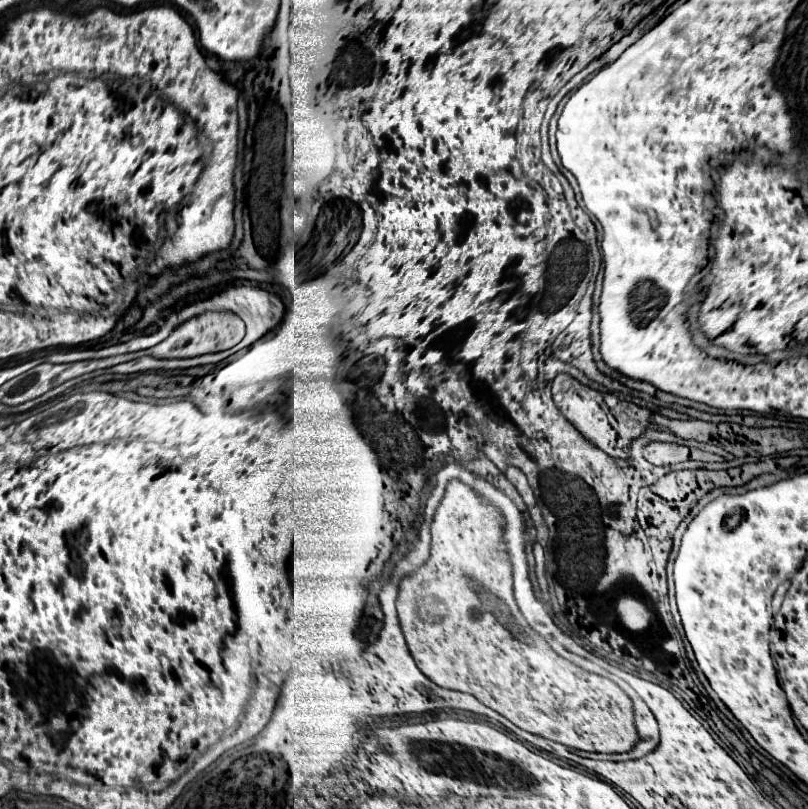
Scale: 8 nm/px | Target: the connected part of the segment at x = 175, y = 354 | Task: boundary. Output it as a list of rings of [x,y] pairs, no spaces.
[[[204,312],[198,314],[186,322],[182,322],[180,326],[176,326],[172,330],[172,334],[162,342],[164,350],[144,350],[144,354],[154,354],[158,358],[186,358],[186,356],[198,356],[198,354],[206,354],[206,352],[218,352],[218,350],[226,350],[232,348],[234,344],[238,344],[244,338],[246,332],[246,324],[240,320],[238,314],[234,312]]]

